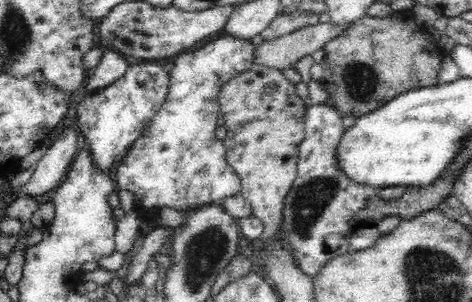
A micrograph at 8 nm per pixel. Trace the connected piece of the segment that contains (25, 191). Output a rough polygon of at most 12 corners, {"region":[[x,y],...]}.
{"region":[[59,131],[35,165],[25,197],[41,197],[65,181],[77,133]]}

